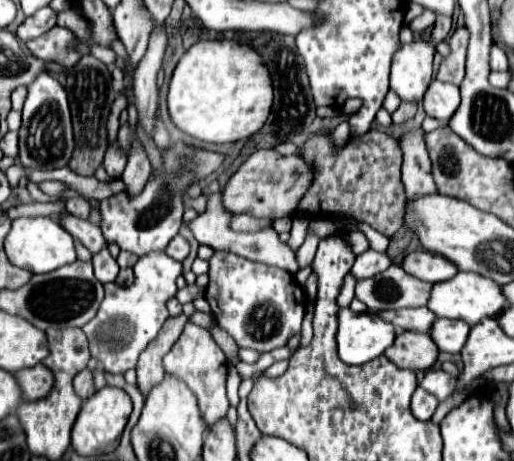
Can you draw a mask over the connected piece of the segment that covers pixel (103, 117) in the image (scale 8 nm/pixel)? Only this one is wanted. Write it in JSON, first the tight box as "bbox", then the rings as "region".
{"bbox":[65,55,115,175],"region":[[[85,55],[75,67],[67,71],[65,91],[69,95],[71,117],[73,117],[73,135],[75,135],[75,151],[71,155],[69,169],[77,175],[95,175],[101,167],[105,151],[107,151],[107,117],[111,113],[111,105],[115,101],[115,91],[111,87],[111,73],[105,63],[99,59]]]}

